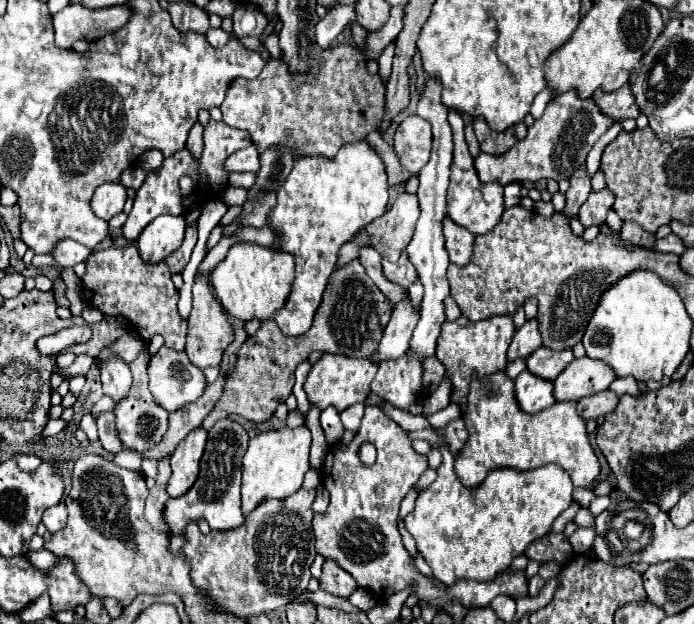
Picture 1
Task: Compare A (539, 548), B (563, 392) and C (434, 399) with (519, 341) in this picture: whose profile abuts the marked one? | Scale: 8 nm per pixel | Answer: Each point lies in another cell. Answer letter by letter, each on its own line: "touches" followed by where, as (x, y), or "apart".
A: apart
B: apart
C: apart

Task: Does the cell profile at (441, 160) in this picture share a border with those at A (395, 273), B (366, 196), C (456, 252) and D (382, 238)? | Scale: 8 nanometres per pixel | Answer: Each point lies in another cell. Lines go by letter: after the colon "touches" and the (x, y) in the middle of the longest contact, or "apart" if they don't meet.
A: touches (411, 261)
B: apart
C: touches (444, 240)
D: touches (417, 219)

